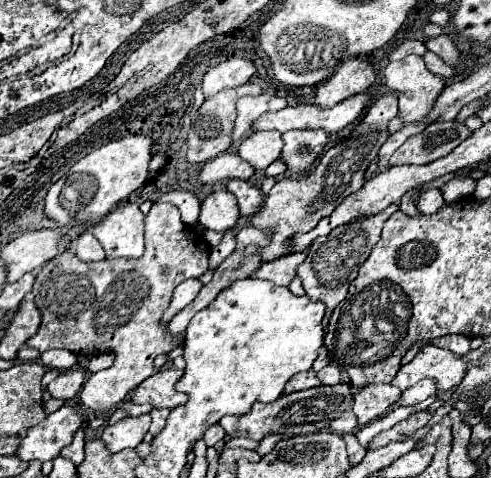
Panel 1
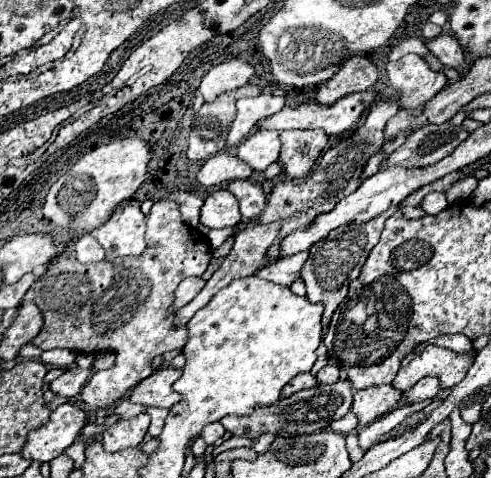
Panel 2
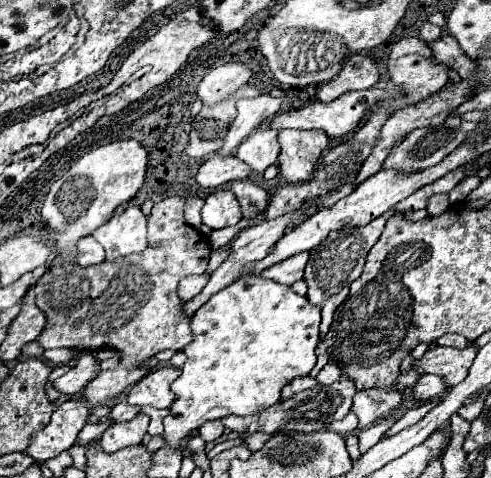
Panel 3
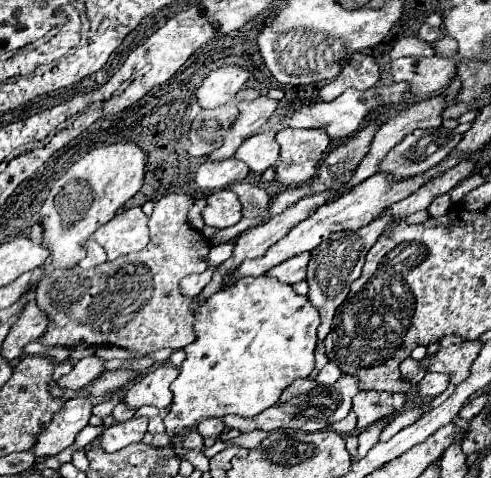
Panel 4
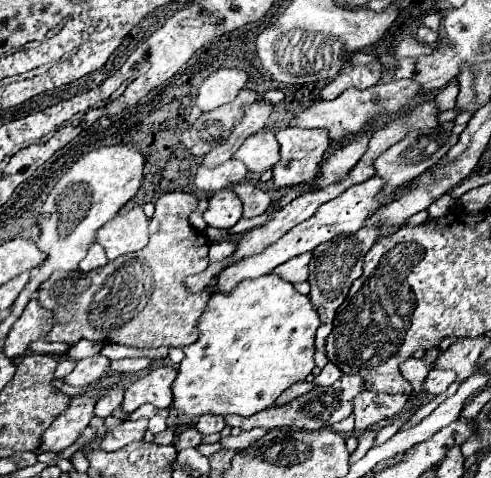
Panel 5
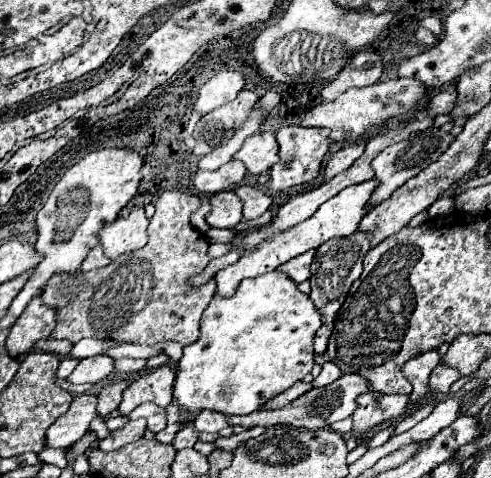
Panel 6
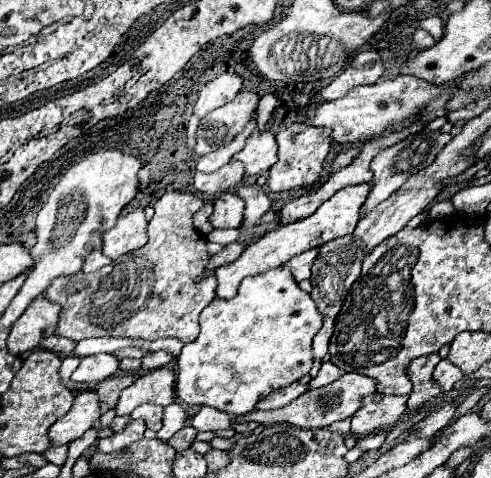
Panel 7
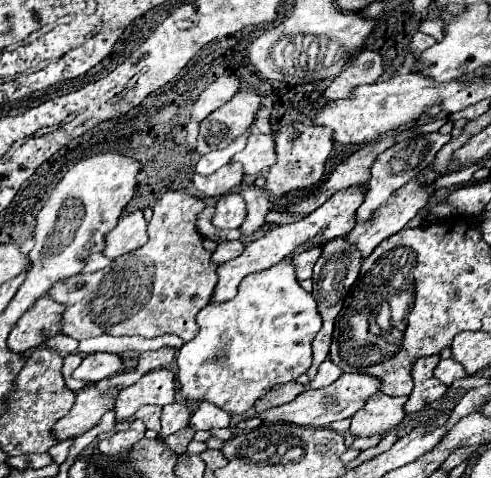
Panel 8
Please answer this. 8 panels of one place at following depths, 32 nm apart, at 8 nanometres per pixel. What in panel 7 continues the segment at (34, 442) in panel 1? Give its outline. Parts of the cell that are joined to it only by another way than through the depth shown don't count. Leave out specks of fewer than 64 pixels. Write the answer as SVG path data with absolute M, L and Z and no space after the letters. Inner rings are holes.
M96 390L78 392L74 404L66 416L56 420L50 428L50 440L54 446L80 438L102 416L102 400Z

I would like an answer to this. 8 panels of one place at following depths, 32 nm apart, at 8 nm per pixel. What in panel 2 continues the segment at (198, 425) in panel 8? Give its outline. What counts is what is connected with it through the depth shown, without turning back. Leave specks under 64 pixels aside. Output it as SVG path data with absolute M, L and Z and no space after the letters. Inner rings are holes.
M212 422L212 424L208 424L208 426L204 426L204 430L202 430L202 438L206 440L206 444L214 444L218 438L222 438L224 436L224 426L220 424L220 422Z

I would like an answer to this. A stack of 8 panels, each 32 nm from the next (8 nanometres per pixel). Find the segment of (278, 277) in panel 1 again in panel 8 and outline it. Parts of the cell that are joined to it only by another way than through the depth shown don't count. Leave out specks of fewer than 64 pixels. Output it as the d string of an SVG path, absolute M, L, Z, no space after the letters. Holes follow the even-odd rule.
M312 248L312 250L306 250L302 252L300 256L296 256L296 278L298 280L306 280L306 278L312 278L312 268L316 264L316 260L320 258L322 254L322 248Z

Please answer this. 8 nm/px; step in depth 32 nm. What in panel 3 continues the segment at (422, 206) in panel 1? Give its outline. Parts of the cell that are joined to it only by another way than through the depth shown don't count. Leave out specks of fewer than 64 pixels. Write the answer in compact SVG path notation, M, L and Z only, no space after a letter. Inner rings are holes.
M438 194L438 196L432 196L432 200L428 200L426 212L428 212L430 216L440 216L440 214L444 214L448 208L450 208L448 194Z

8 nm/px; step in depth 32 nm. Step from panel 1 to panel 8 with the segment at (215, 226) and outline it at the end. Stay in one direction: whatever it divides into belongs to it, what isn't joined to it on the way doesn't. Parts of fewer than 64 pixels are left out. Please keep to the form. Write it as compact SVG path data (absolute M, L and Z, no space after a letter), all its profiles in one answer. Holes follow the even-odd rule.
M230 192L216 202L216 214L212 224L220 230L226 228L240 228L246 220L246 202L238 192Z

